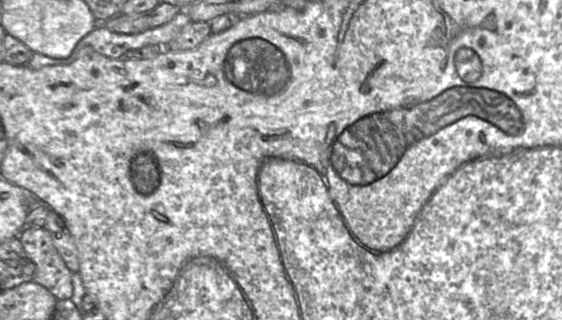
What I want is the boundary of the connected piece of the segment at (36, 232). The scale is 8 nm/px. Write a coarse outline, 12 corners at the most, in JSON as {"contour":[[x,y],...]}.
{"contour":[[45,228],[19,240],[35,266],[32,282],[57,300],[72,297],[72,272]]}

